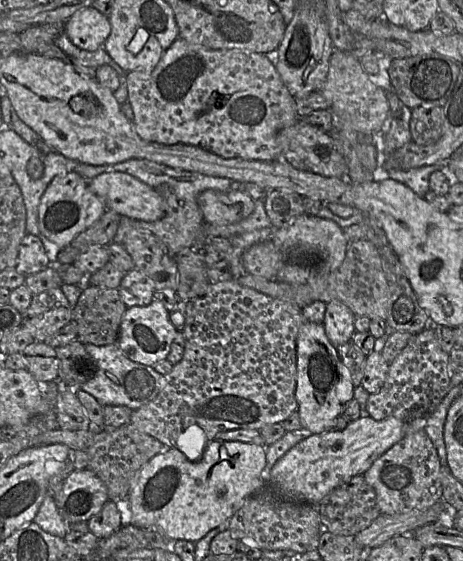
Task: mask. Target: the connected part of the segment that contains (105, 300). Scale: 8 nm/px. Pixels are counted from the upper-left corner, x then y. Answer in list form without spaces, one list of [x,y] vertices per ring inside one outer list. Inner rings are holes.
[[[86,284],[73,308],[73,320],[78,326],[77,340],[97,346],[117,343],[127,309],[118,289]]]

